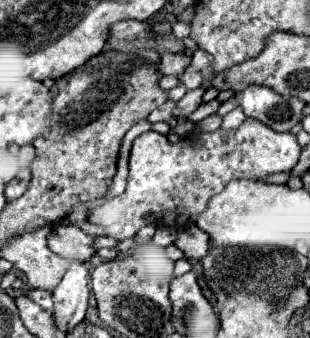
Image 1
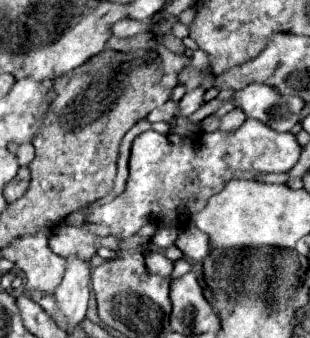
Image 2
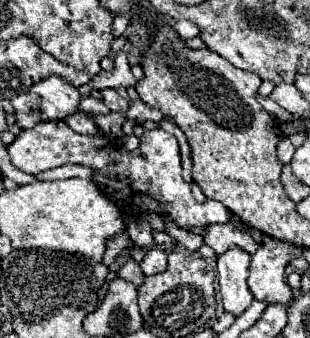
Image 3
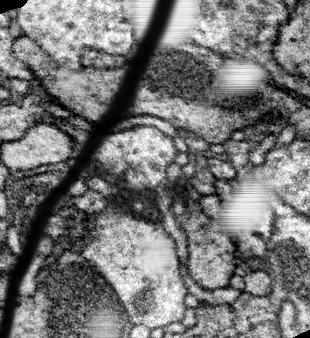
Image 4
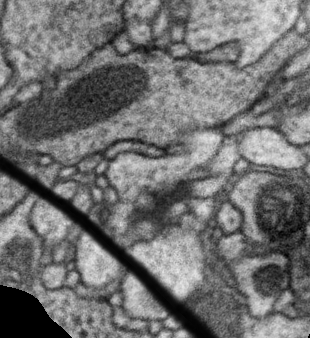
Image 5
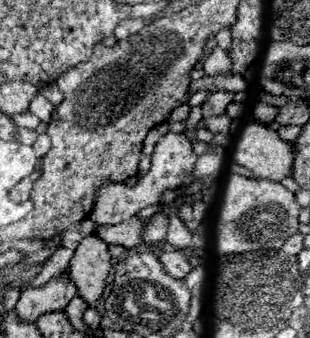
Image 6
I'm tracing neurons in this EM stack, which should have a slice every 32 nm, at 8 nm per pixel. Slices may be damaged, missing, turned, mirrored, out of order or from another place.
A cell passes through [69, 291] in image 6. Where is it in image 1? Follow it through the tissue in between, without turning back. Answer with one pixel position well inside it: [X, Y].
[29, 252]

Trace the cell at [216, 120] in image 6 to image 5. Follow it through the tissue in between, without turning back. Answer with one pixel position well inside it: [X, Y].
[82, 203]

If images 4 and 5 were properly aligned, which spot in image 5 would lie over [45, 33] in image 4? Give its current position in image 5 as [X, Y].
[273, 26]

